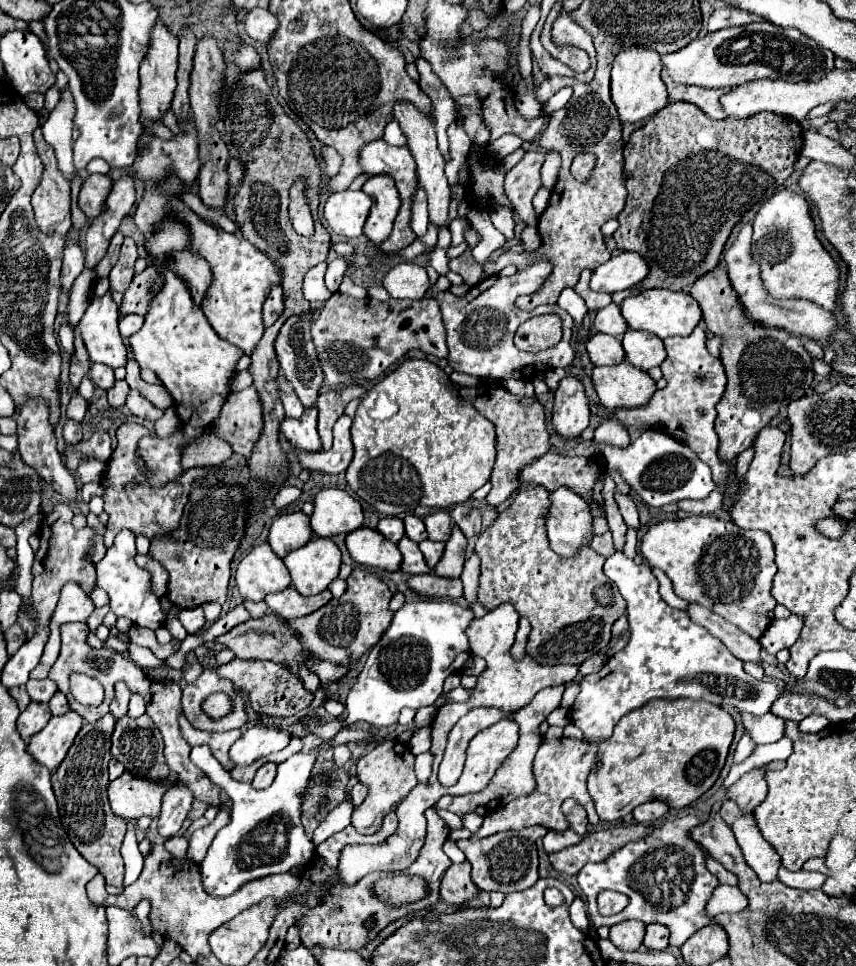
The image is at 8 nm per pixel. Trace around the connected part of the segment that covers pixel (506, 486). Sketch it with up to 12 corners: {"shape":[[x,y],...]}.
{"shape":[[503,384],[459,386],[495,424],[487,504],[503,504],[519,472],[549,452],[539,402],[523,408]]}

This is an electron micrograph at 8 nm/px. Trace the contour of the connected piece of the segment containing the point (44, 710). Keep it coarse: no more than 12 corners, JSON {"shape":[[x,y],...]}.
{"shape":[[31,702],[17,720],[25,742],[47,726],[49,706]]}

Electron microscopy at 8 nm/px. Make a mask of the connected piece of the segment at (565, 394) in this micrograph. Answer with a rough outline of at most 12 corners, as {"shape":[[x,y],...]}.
{"shape":[[575,376],[555,392],[553,428],[565,440],[589,424],[589,400]]}

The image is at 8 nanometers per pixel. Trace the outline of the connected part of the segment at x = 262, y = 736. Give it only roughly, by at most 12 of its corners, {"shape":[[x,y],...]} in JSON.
{"shape":[[253,726],[229,756],[245,766],[291,742],[289,730]]}

